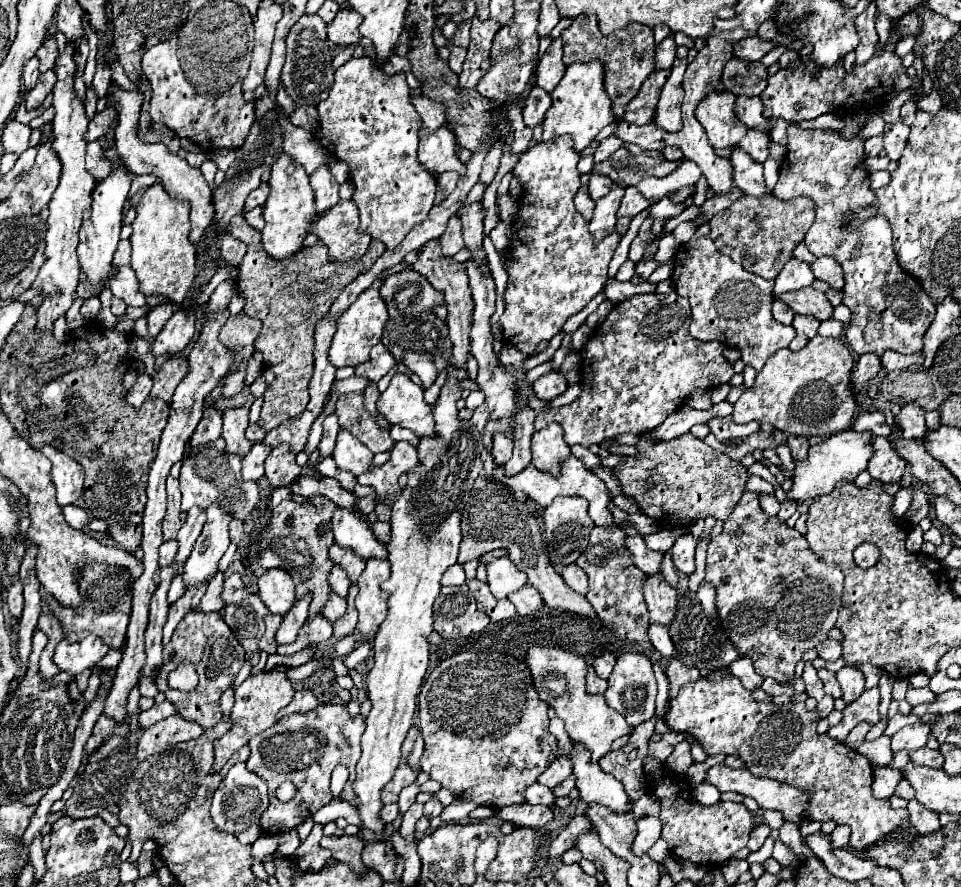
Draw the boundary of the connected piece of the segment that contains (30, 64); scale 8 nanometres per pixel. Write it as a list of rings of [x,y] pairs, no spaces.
[[[34,56],[26,62],[26,68],[24,68],[24,86],[26,86],[26,90],[30,90],[34,86],[34,82],[38,80],[38,76],[40,76],[38,66],[40,66],[38,56]]]

